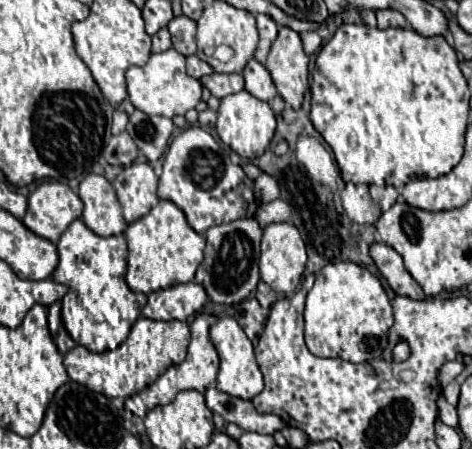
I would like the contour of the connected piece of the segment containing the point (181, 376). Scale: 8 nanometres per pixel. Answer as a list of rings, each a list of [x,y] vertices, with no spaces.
[[[200,313],[192,325],[190,325],[190,331],[192,331],[192,341],[188,345],[188,355],[186,359],[180,363],[180,365],[172,365],[170,369],[166,369],[164,375],[160,375],[150,387],[146,387],[144,391],[140,391],[133,396],[126,399],[124,408],[130,411],[132,414],[144,418],[147,411],[150,411],[152,407],[158,407],[158,405],[168,405],[178,391],[184,391],[184,389],[196,389],[200,393],[204,393],[214,381],[216,381],[216,375],[218,375],[218,355],[216,355],[216,349],[210,341],[210,335],[208,335],[208,329],[210,325],[216,321],[214,315],[208,315],[208,313]]]

